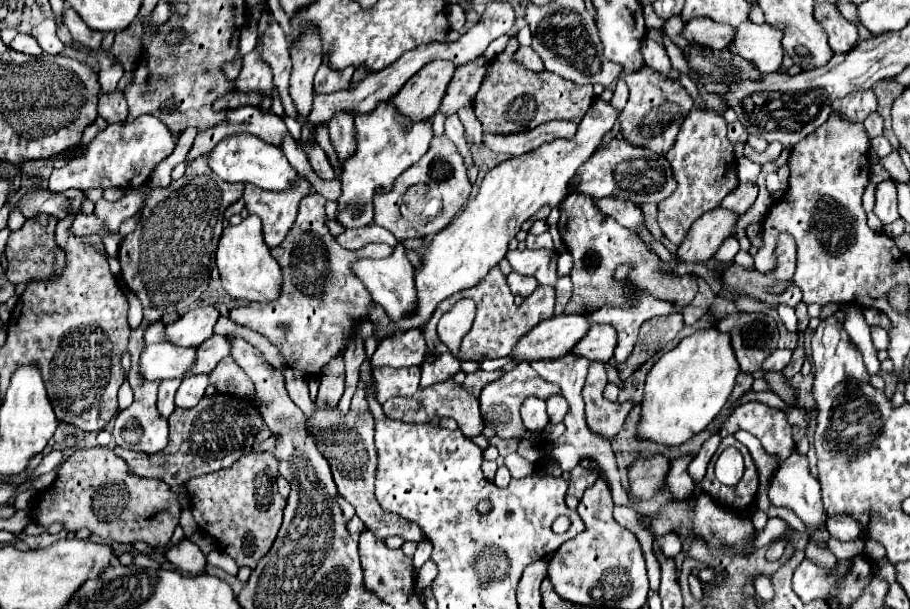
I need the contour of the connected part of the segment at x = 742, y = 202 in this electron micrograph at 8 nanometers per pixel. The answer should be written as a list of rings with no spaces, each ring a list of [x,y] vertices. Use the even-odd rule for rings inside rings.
[[[741,183],[733,193],[729,193],[723,201],[721,201],[721,207],[727,207],[731,211],[737,211],[739,215],[743,215],[757,199],[757,193],[759,193],[759,187],[757,183]]]

